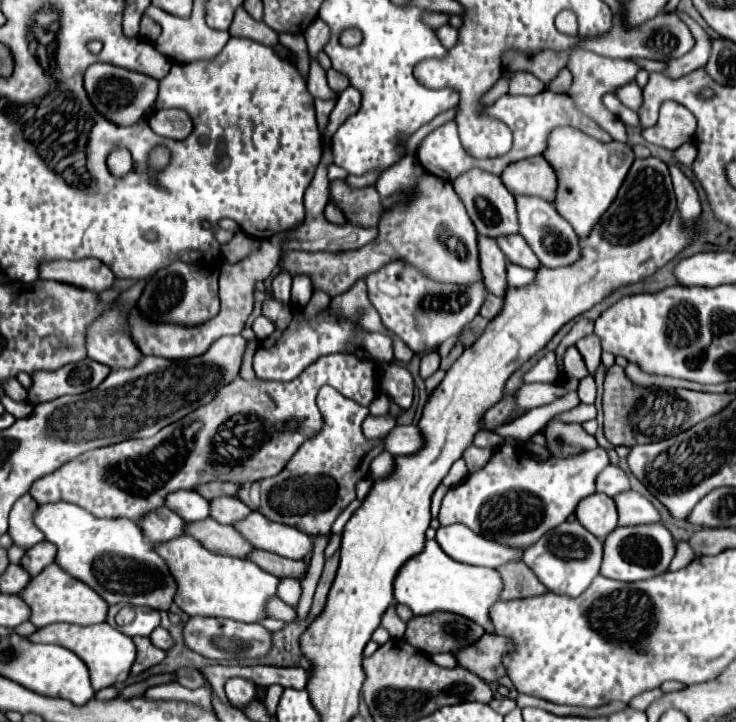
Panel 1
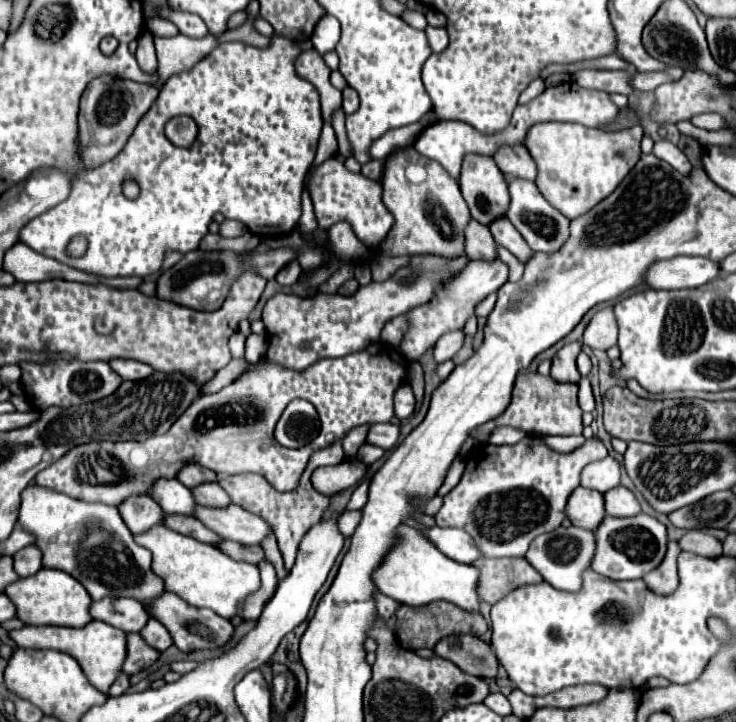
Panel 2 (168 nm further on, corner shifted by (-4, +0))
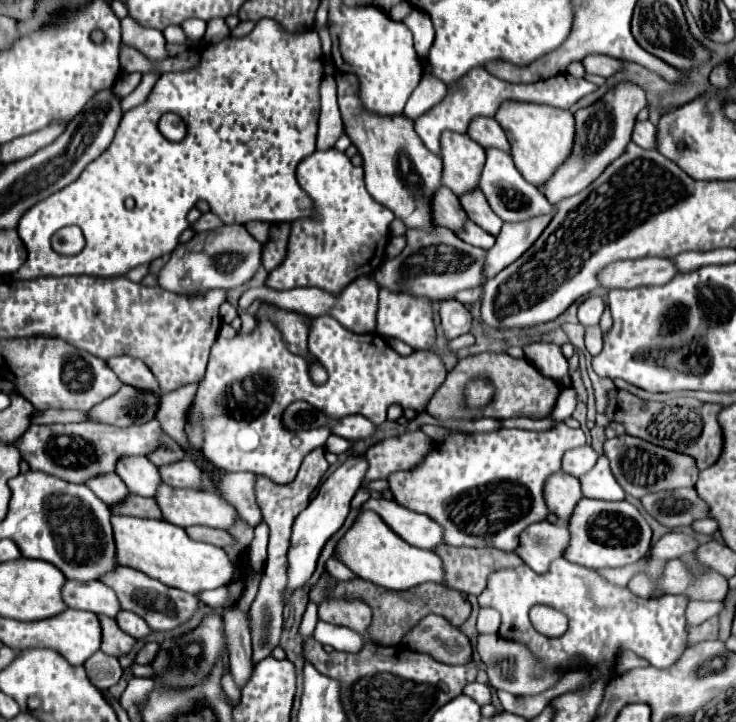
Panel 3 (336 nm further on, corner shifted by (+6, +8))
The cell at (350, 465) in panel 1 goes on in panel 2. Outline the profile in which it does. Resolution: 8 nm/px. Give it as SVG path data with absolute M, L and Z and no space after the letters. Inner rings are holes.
M334 443L326 449L320 449L316 451L310 461L308 461L308 467L306 471L302 473L302 479L300 479L300 485L296 491L288 491L288 493L280 493L276 489L272 489L262 475L254 475L254 473L244 473L244 475L232 475L232 477L220 477L218 483L222 485L222 489L230 495L232 503L244 507L246 511L250 513L256 513L260 515L266 523L270 523L276 539L278 539L278 547L280 547L280 553L282 553L282 559L284 559L284 567L290 569L294 565L294 557L296 557L296 551L298 551L298 543L300 539L304 537L304 533L322 519L322 511L328 507L328 501L330 497L318 493L312 483L310 483L310 475L314 473L314 469L318 467L324 467L324 465L338 465L342 463L344 459L344 451L342 451L342 443Z

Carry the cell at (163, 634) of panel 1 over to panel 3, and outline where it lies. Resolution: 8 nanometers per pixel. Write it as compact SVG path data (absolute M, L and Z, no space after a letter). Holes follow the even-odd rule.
M120 611L120 615L116 615L116 621L134 639L144 639L144 637L148 637L152 633L148 623L140 615L130 613L130 611Z

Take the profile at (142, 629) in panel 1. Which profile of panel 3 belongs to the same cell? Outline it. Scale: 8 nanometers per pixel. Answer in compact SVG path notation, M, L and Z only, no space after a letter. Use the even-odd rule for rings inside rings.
M66 581L62 595L64 595L64 603L72 609L82 609L108 617L116 617L122 611L116 593L102 581L92 581L92 583Z

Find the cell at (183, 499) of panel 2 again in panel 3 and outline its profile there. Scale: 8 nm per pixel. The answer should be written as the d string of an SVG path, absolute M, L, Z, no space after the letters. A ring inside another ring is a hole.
M146 457L120 459L120 467L116 467L116 473L122 477L128 489L140 497L156 497L162 483L158 467Z

